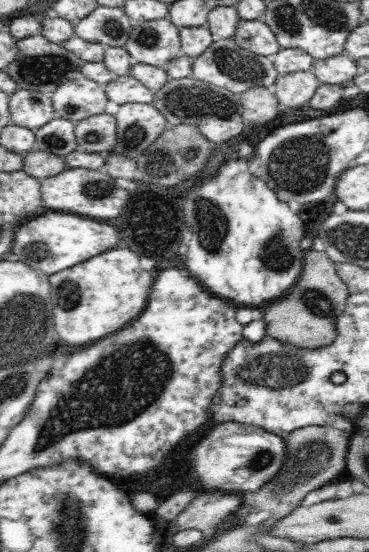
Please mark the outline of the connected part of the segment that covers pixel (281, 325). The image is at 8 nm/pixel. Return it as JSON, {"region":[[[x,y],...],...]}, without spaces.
{"region":[[[310,249],[304,252],[303,271],[296,284],[288,292],[256,310],[265,321],[265,332],[281,342],[290,342],[299,348],[321,348],[333,342],[337,336],[335,318],[343,312],[348,292],[347,286],[337,275],[335,262],[325,251]]]}

